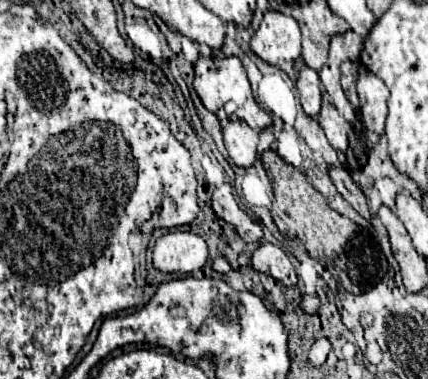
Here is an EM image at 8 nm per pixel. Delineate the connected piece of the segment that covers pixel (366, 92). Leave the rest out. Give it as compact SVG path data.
M359 65L357 93L359 93L361 117L363 117L367 133L383 135L385 133L385 115L387 115L387 99L389 99L387 85L375 73L371 73L369 69Z

